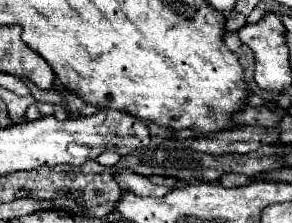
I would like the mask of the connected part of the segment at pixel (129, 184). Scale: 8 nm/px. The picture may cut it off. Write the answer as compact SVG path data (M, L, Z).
M121 172L117 176L119 176L121 190L131 190L131 192L137 192L139 196L167 196L173 190L169 186L155 186L149 182L147 176L141 176L135 172Z

